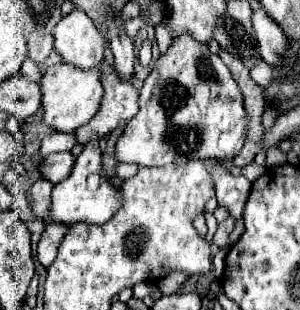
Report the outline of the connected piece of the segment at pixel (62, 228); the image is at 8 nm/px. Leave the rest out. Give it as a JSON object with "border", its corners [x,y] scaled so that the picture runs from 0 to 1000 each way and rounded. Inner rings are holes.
{"border":[[[207,719],[153,726],[153,739],[133,765],[133,784],[127,784],[127,842],[140,855],[153,855],[153,861],[173,855],[220,745],[227,745],[227,726],[207,726]]]}

